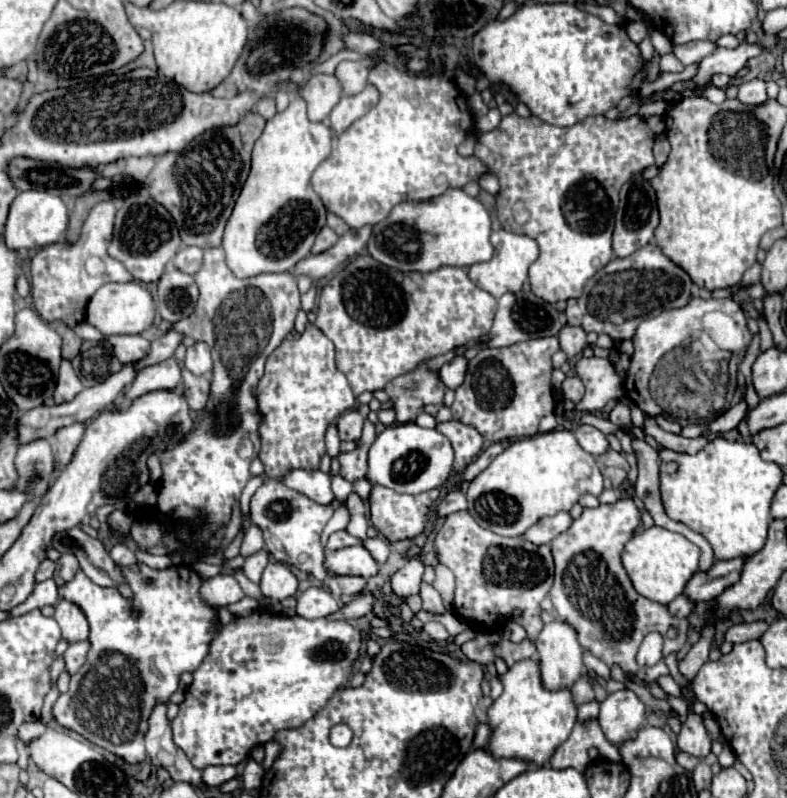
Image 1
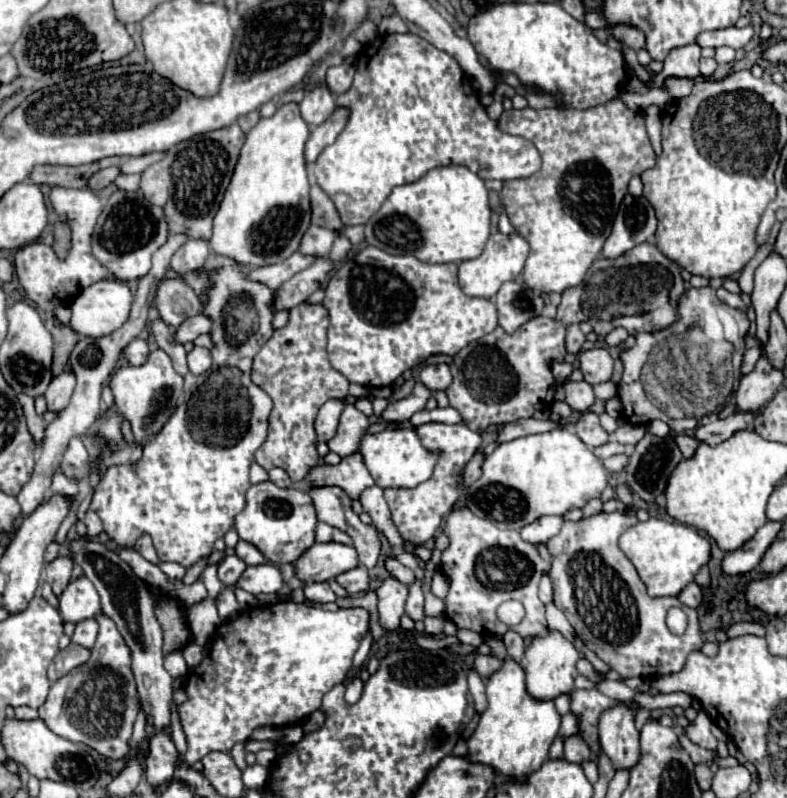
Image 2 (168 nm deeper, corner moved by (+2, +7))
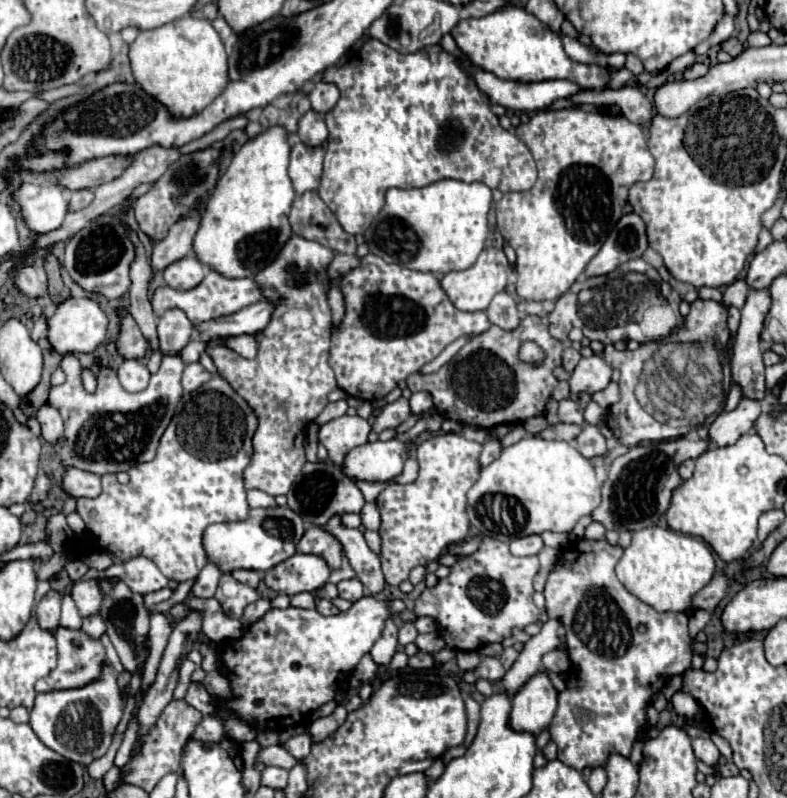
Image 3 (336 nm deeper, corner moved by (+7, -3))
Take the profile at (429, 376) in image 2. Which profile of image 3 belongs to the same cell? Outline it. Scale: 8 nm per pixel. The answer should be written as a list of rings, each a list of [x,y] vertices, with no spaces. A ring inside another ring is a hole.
[[[414,392],[410,396],[410,406],[412,406],[412,414],[420,414],[424,410],[430,410],[434,406],[434,402],[428,392]]]

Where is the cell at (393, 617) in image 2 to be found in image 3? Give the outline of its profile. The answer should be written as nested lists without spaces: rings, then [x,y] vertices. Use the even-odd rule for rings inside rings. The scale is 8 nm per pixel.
[[[388,618],[386,626],[382,630],[382,636],[376,640],[376,644],[370,650],[374,662],[388,666],[392,656],[396,654],[396,644],[398,644],[398,626],[394,624],[394,620]]]

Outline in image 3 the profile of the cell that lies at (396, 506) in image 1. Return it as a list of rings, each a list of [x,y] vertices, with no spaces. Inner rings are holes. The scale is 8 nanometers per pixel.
[[[444,434],[430,438],[418,446],[418,478],[412,484],[388,484],[376,498],[378,510],[382,508],[382,532],[378,530],[378,534],[382,536],[382,572],[392,588],[398,588],[404,580],[408,580],[408,574],[414,566],[426,566],[428,562],[438,560],[438,556],[446,550],[448,544],[466,540],[470,524],[466,516],[466,494],[480,474],[480,450],[482,446],[478,442],[466,440],[460,434]]]

